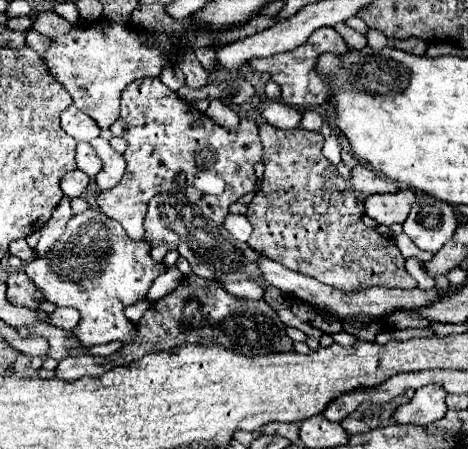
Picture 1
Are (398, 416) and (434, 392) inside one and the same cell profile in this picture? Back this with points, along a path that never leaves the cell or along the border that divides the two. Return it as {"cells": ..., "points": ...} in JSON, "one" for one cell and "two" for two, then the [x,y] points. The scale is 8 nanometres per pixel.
{"cells":"one","points":[[424,394]]}

